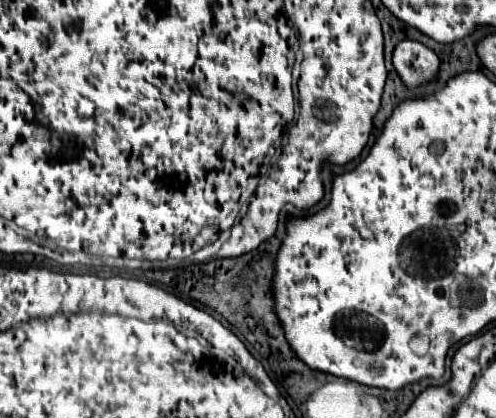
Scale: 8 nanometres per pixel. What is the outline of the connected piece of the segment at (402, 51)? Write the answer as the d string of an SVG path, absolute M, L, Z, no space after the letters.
M403 40L393 50L393 66L401 80L413 88L437 74L439 56L421 42Z

